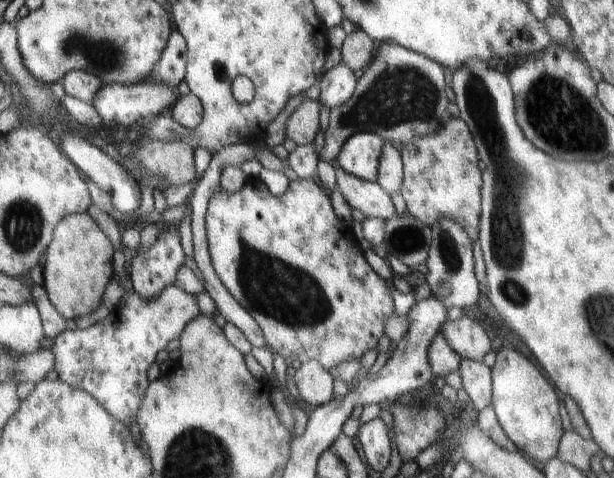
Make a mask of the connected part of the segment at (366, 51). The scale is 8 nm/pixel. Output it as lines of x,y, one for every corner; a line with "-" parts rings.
349,28
348,34
343,42
341,54
346,63
357,75
360,75
372,60
374,42
360,28

